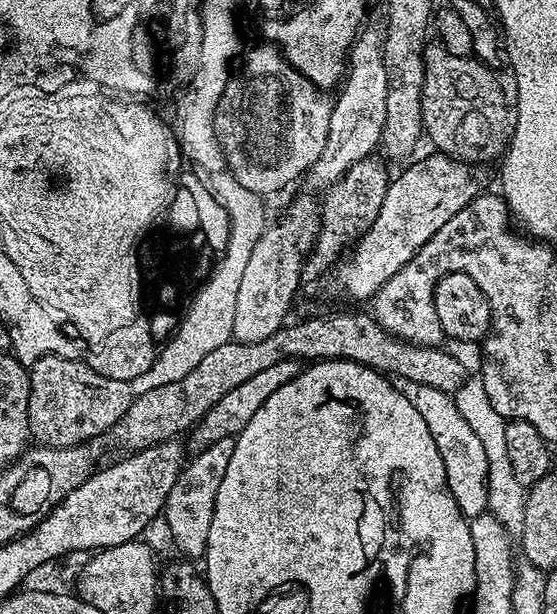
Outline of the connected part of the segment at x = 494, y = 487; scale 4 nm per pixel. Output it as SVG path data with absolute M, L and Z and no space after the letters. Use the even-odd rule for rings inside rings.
M469 376L463 382L461 388L455 391L454 395L457 408L461 416L469 422L469 428L480 439L484 446L485 458L489 461L489 472L487 473L487 510L493 517L506 528L507 533L517 536L524 528L524 510L527 503L527 488L523 486L513 468L510 467L509 454L506 451L505 428L507 420L496 412L489 398L483 381L479 376Z

